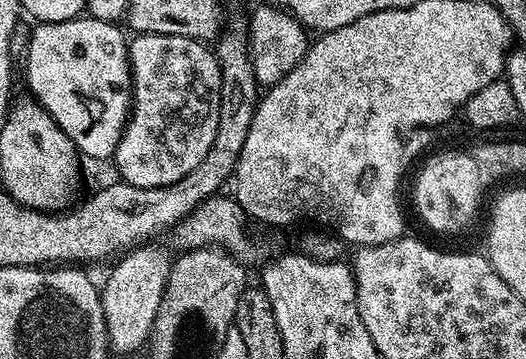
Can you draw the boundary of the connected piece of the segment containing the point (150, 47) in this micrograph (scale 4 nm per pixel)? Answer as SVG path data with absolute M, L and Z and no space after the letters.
M148 32L136 35L134 39L129 44L130 112L139 112L139 116L128 115L113 165L119 171L118 179L122 183L160 188L185 178L185 174L189 174L205 154L209 154L217 128L187 124L187 116L183 116L183 124L179 124L179 120L175 120L171 112L163 112L159 104L163 104L163 100L171 100L167 92L215 92L215 112L221 114L221 66L218 55L212 49L210 52L207 49L210 47L201 40Z

